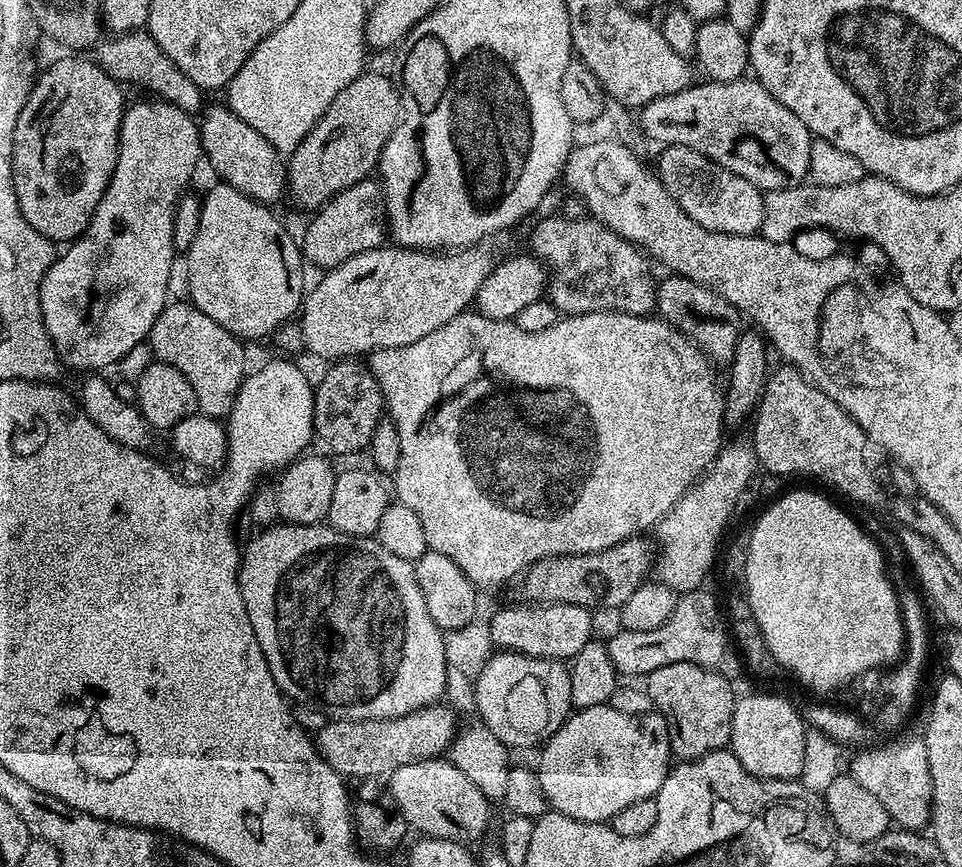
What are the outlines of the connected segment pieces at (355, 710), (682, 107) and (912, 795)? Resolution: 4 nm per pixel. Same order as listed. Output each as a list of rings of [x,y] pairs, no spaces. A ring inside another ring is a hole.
[[[277,522],[271,528],[266,528],[255,533],[257,536],[242,548],[242,559],[240,561],[240,593],[242,594],[242,602],[246,602],[246,614],[250,618],[250,626],[254,626],[254,634],[258,638],[258,646],[262,650],[262,654],[266,658],[266,662],[272,671],[272,677],[278,682],[278,686],[284,691],[285,696],[296,702],[307,702],[315,704],[317,708],[324,709],[329,717],[337,720],[389,720],[390,718],[398,718],[405,716],[408,712],[417,712],[419,708],[426,708],[430,704],[435,704],[445,695],[447,686],[447,656],[444,649],[445,633],[436,625],[434,618],[430,618],[430,610],[426,610],[426,598],[422,598],[422,590],[416,581],[416,569],[411,563],[402,558],[398,558],[395,554],[390,554],[390,550],[386,550],[380,544],[379,540],[369,538],[367,536],[347,536],[341,532],[336,532],[331,526],[319,524],[290,524],[287,522]]]
[[[741,78],[734,82],[708,80],[703,83],[694,82],[688,88],[678,90],[678,94],[654,98],[654,102],[639,109],[640,131],[651,143],[653,140],[654,143],[660,144],[659,146],[677,144],[690,150],[698,150],[698,154],[746,178],[746,182],[764,192],[796,188],[808,180],[810,146],[814,137],[802,122],[802,118],[790,114],[790,110],[786,110],[786,106],[782,106],[782,102],[770,95],[755,78]]]
[[[919,735],[903,736],[889,739],[892,740],[889,744],[880,744],[869,752],[858,753],[852,760],[850,775],[858,782],[858,786],[870,790],[870,794],[874,794],[874,798],[886,806],[888,819],[893,825],[920,830],[929,823],[932,814],[930,762],[926,742]]]

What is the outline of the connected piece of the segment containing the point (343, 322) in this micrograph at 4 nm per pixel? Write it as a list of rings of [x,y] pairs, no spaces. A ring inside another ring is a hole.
[[[381,246],[354,254],[338,267],[325,271],[324,276],[302,301],[298,327],[305,349],[327,362],[339,362],[349,358],[364,358],[383,348],[410,346],[418,338],[426,338],[438,326],[446,326],[450,318],[469,311],[478,290],[488,280],[494,267],[494,259],[484,246],[459,250],[421,252],[415,248]]]

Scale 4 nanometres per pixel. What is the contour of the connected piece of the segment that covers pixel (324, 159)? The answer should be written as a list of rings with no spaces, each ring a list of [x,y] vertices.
[[[365,71],[330,103],[321,120],[286,160],[287,195],[300,208],[319,210],[342,190],[369,179],[377,171],[384,144],[400,123],[400,89],[388,76]]]

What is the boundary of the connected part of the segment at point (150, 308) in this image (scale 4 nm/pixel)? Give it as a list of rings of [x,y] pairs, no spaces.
[[[144,98],[148,100],[144,100],[141,104],[132,104],[129,103],[124,110],[124,117],[122,118],[122,126],[120,127],[120,145],[118,146],[118,158],[116,159],[116,169],[114,170],[114,174],[110,178],[110,182],[106,186],[106,190],[102,194],[102,202],[96,207],[94,210],[94,214],[90,218],[90,222],[88,223],[88,229],[86,229],[81,236],[77,236],[75,240],[71,241],[67,245],[68,248],[59,253],[57,255],[56,260],[50,266],[50,270],[46,275],[42,278],[42,282],[40,283],[40,305],[42,306],[42,318],[46,322],[46,330],[50,334],[50,338],[52,339],[52,345],[56,347],[56,352],[60,356],[61,365],[65,369],[68,368],[77,368],[80,371],[80,374],[92,374],[97,370],[104,370],[100,368],[108,368],[111,366],[119,365],[120,359],[122,359],[127,352],[130,350],[134,350],[134,346],[138,346],[139,344],[145,343],[147,341],[148,335],[150,334],[150,330],[154,326],[154,322],[158,318],[158,314],[162,314],[162,310],[164,309],[164,305],[169,303],[170,296],[168,296],[168,283],[172,280],[172,259],[178,256],[177,250],[174,246],[174,218],[176,212],[176,205],[179,203],[182,196],[185,195],[189,191],[188,183],[192,180],[192,175],[196,172],[196,167],[199,164],[202,164],[202,149],[200,147],[200,130],[197,124],[197,121],[193,119],[191,115],[187,112],[183,112],[182,110],[178,110],[172,104],[165,104],[163,100],[159,98]]]

